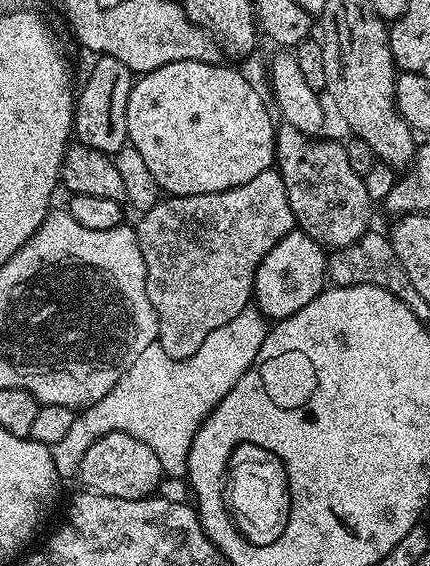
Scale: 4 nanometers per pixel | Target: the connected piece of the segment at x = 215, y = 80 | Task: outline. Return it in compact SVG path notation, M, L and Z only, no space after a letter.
M173 61L173 62L172 62L172 63L170 63L170 64L169 64L169 65L161 65L161 69L153 69L153 70L152 70L152 71L148 71L148 72L146 72L146 73L143 73L143 74L140 74L140 75L139 75L139 76L138 76L138 78L136 78L136 79L135 79L135 80L134 80L134 82L132 82L132 84L131 84L131 92L130 92L130 93L129 93L129 105L128 105L128 106L127 106L127 137L128 137L128 140L129 140L129 143L130 143L130 146L133 146L133 147L135 147L135 148L136 148L136 149L137 149L137 150L139 150L139 152L140 152L140 153L141 153L141 161L145 161L145 166L147 166L147 167L148 167L148 168L149 168L149 170L150 170L150 171L152 171L152 173L153 173L153 177L154 177L154 178L155 178L155 180L157 180L157 185L158 185L158 186L159 186L159 189L160 189L160 192L163 192L163 193L166 193L166 194L167 194L167 195L168 195L168 196L172 196L172 195L204 195L204 194L205 194L205 193L217 193L217 192L218 192L218 191L224 191L224 190L225 190L225 189L233 189L233 188L234 188L234 187L240 187L240 186L241 186L241 185L245 185L245 184L246 184L246 183L248 183L248 182L249 182L249 181L253 181L253 177L257 177L257 173L265 173L265 172L266 172L266 171L270 171L270 170L272 170L272 167L273 167L273 164L274 164L274 163L275 163L275 132L276 132L276 130L277 130L277 127L276 127L276 124L275 124L275 123L274 123L274 122L273 122L273 123L272 123L272 124L271 124L271 115L272 115L272 112L271 112L271 111L270 111L270 110L269 110L269 107L268 107L268 111L269 111L269 112L267 112L267 107L266 107L266 105L265 105L265 104L263 104L263 99L262 99L262 97L261 97L261 96L259 96L259 91L258 91L258 89L257 89L257 88L255 88L255 87L254 87L254 85L253 85L253 84L251 84L251 83L250 83L250 81L249 81L249 80L247 80L247 79L246 79L246 77L245 77L245 76L243 76L243 75L242 75L242 73L241 73L241 72L239 72L239 71L234 71L234 69L233 69L233 68L231 68L231 67L223 67L223 66L224 66L224 65L220 65L220 64L219 64L219 63L202 63L202 62L201 62L201 61Z

